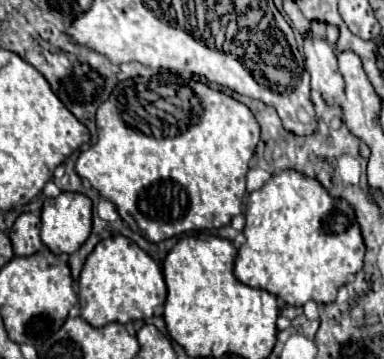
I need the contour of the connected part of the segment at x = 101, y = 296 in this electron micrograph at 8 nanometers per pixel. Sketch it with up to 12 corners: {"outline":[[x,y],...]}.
{"outline":[[124,235],[100,241],[80,273],[92,327],[150,319],[168,289]]}

